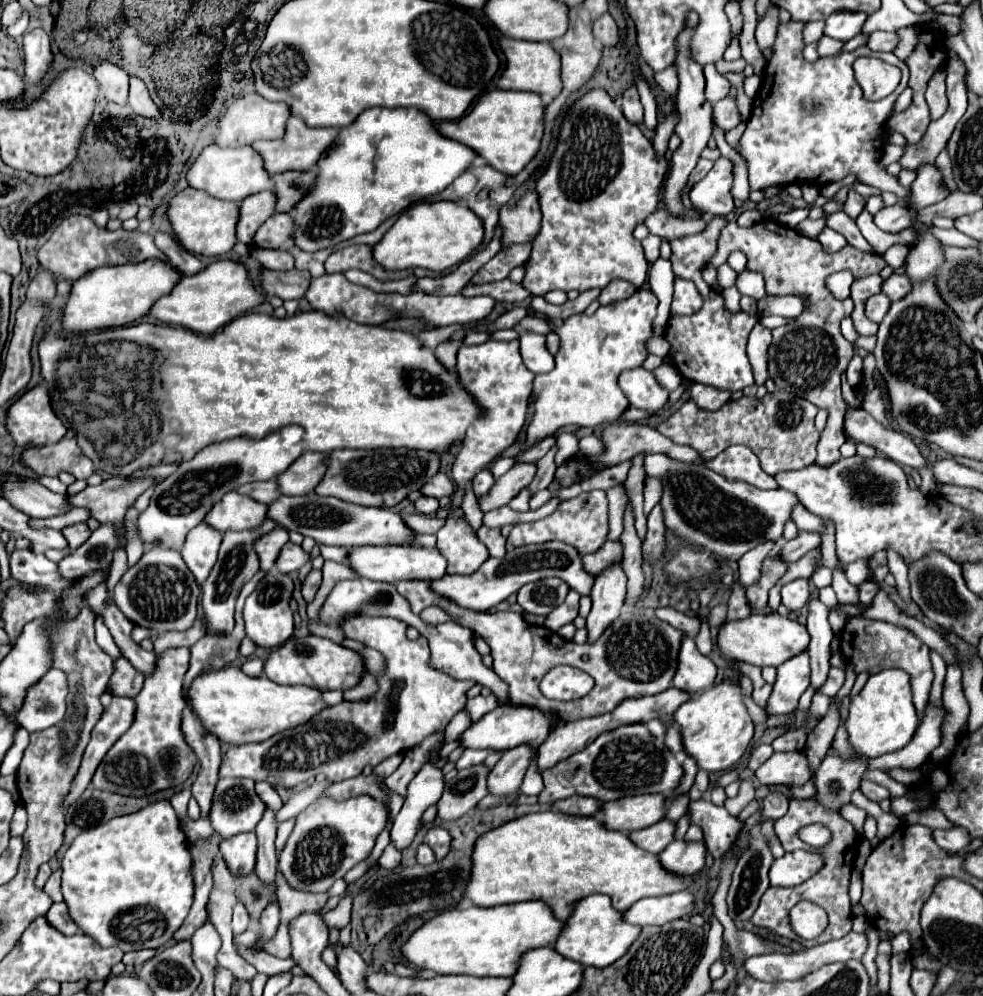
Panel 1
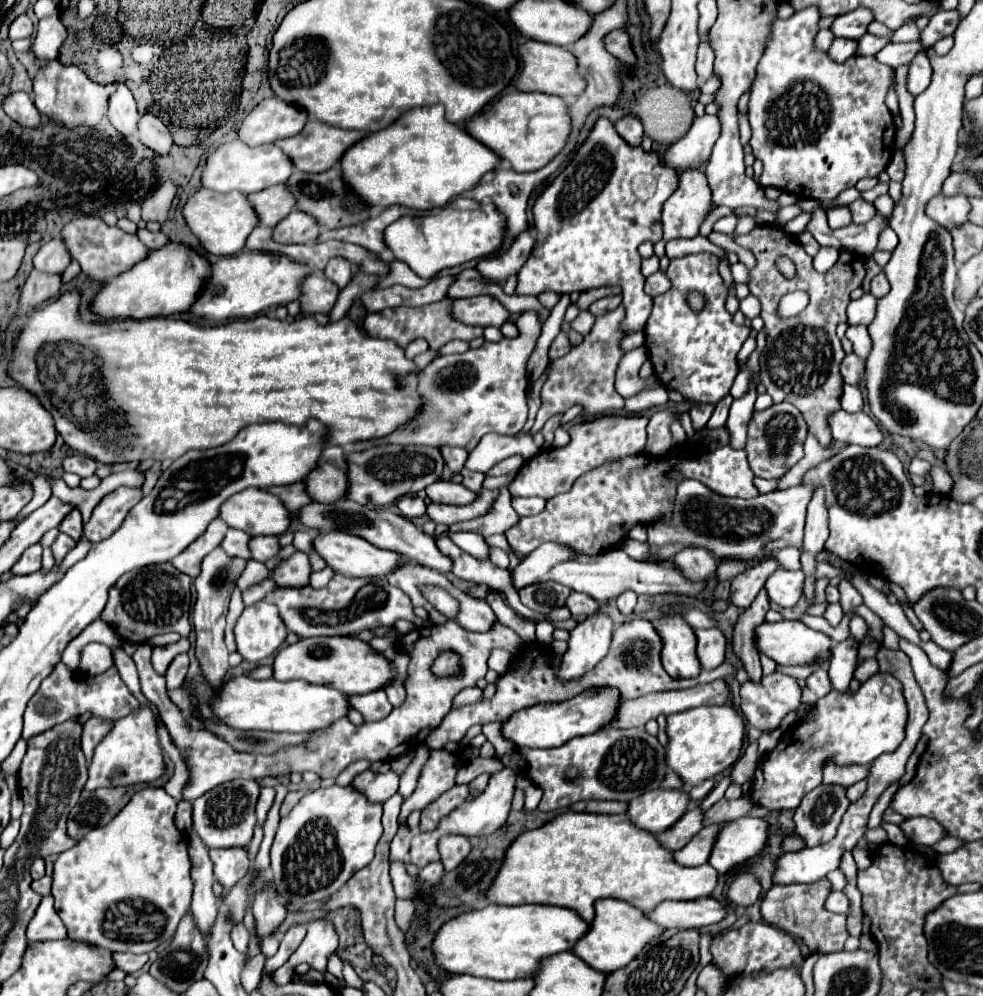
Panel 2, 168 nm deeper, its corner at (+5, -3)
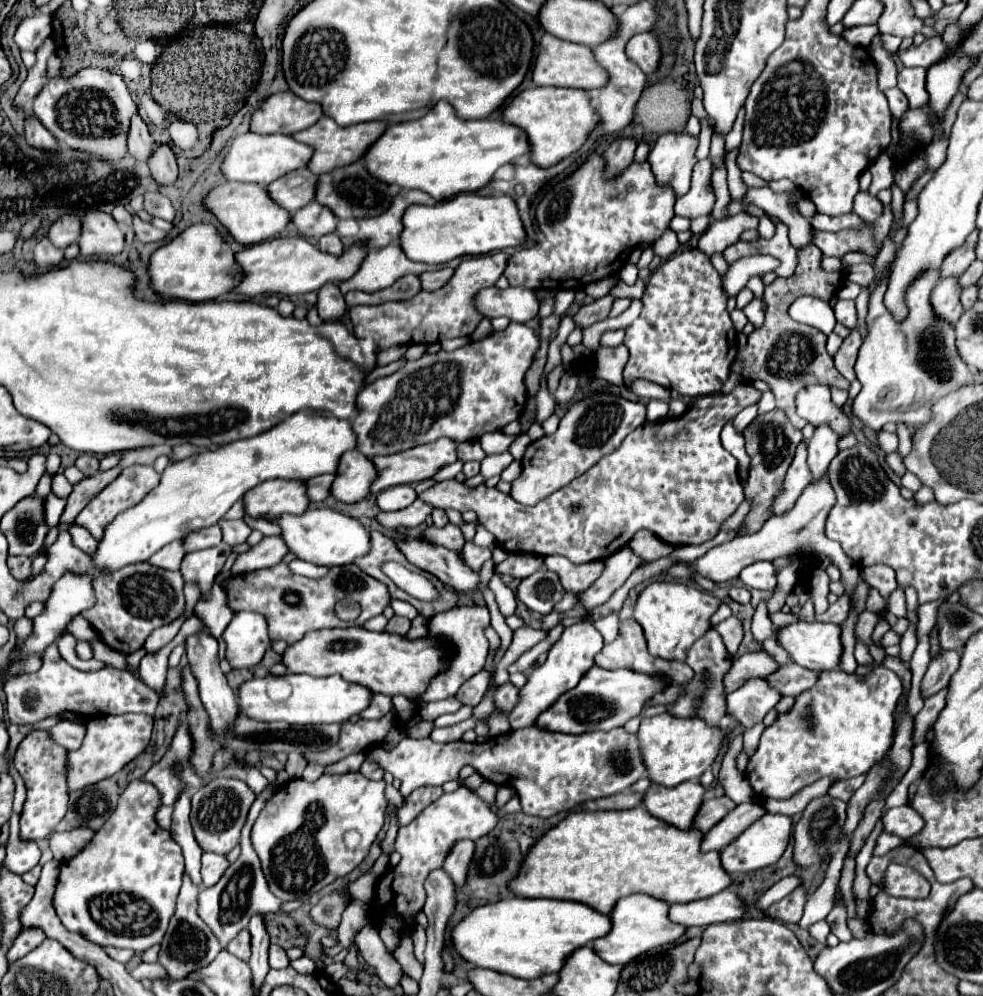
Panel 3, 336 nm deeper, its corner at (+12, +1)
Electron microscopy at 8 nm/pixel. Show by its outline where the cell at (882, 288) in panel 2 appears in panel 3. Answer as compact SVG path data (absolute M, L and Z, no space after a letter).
M857 263L847 267L847 281L859 283L861 287L867 287L873 281L873 277L875 277L875 271L873 271L873 265L869 263Z

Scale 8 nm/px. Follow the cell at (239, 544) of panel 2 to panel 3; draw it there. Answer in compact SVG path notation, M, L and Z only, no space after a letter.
M211 525L211 527L203 527L199 531L191 531L187 533L181 543L183 543L183 549L187 553L191 551L199 551L199 549L205 549L205 547L213 547L221 541L221 531L217 525Z

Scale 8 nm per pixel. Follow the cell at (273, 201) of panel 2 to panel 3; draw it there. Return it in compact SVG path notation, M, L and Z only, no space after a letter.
M297 169L267 185L267 191L277 203L281 203L281 207L287 207L291 213L295 213L315 201L317 185L319 175L311 173L311 169Z

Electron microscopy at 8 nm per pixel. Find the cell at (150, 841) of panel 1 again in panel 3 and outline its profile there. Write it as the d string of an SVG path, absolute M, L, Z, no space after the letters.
M139 779L131 781L119 797L119 805L111 819L107 819L107 823L95 833L89 845L79 855L75 855L75 859L61 865L53 905L61 923L69 931L83 935L101 947L111 945L139 953L161 943L169 927L169 919L175 913L175 899L181 887L185 865L181 847L173 841L169 831L155 823L155 811L159 805L159 791L155 791L151 783L143 783Z

